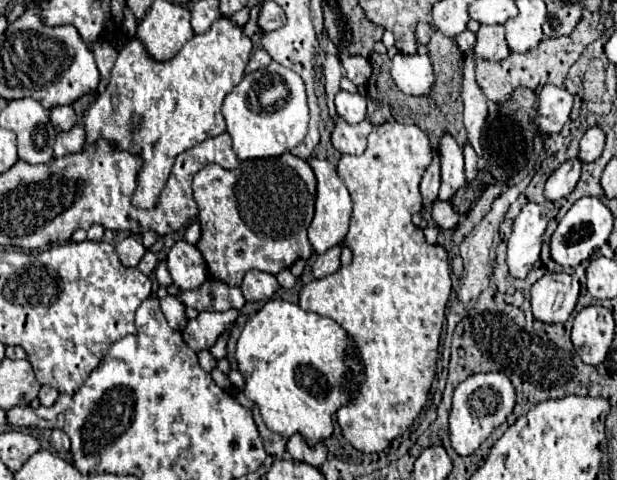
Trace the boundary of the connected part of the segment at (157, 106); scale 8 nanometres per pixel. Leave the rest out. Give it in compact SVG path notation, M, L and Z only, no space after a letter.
M221 16L205 34L193 36L171 60L157 62L149 56L143 42L139 38L129 38L129 42L123 46L123 50L117 56L117 62L111 70L111 80L103 94L97 96L95 104L89 106L85 112L83 126L87 130L87 144L95 142L97 138L111 140L117 148L129 150L133 154L139 154L145 162L141 174L139 174L139 188L133 196L133 204L137 208L153 208L155 200L165 186L171 166L175 158L201 144L207 138L213 138L221 132L225 132L225 120L221 114L221 106L229 90L233 90L241 78L243 68L247 66L247 60L253 52L251 38L245 36L243 28L237 26L229 16Z

